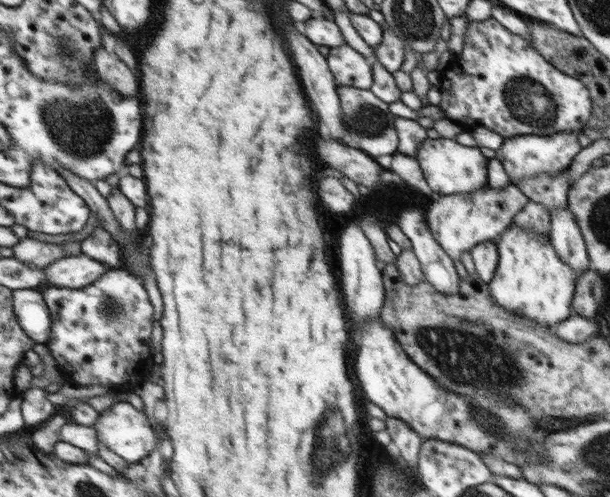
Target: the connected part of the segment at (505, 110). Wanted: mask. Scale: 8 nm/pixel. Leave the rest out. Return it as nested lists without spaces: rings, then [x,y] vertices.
[[[492,17],[467,25],[463,51],[454,55],[449,65],[441,72],[440,82],[441,103],[438,107],[445,118],[464,126],[465,129],[486,127],[504,138],[554,135],[564,131],[578,133],[592,117],[593,99],[582,81],[562,73],[525,39],[513,35]]]

